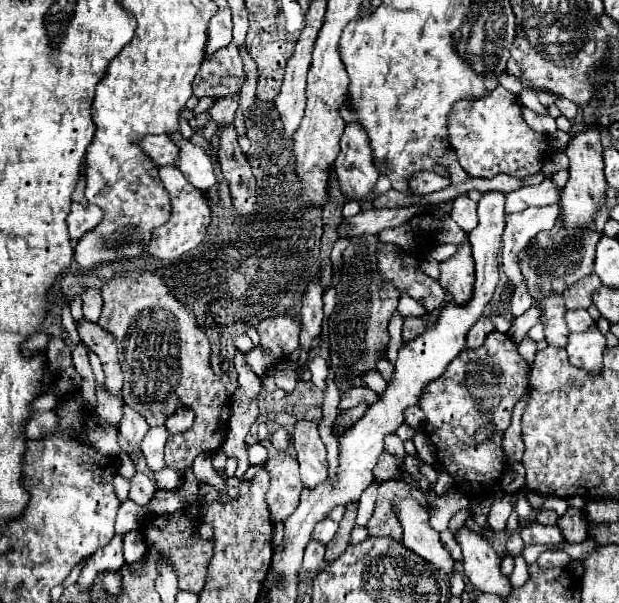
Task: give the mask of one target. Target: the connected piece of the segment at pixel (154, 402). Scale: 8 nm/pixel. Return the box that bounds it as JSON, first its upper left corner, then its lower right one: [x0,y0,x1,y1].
[98,272,230,474]

